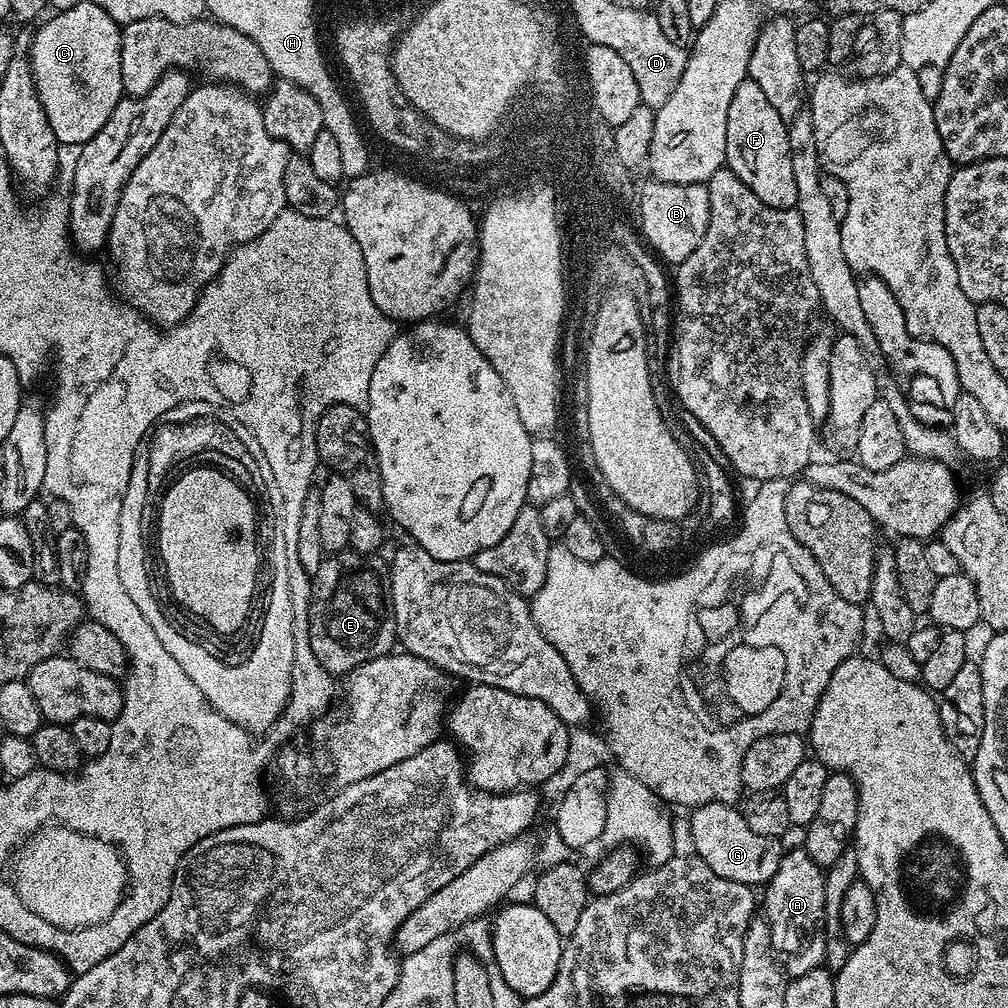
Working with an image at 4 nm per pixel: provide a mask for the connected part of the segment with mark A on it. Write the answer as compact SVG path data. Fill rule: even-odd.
M802 846L785 851L774 878L763 889L764 896L762 892L762 916L770 928L784 930L784 934L792 928L816 928L816 944L824 941L824 873Z

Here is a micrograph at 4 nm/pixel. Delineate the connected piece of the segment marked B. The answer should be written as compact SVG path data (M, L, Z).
M655 178L649 181L640 192L639 231L647 247L665 265L678 266L698 250L702 234L706 234L706 226L710 222L710 194L703 183L675 184Z

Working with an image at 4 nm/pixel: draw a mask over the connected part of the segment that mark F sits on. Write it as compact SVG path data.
M745 78L734 90L734 98L730 98L730 110L726 114L726 166L766 206L775 208L795 208L798 202L798 185L794 182L794 166L790 162L790 138L788 137L788 126L785 120L770 106L770 101L764 95L764 91L758 86L758 82Z

